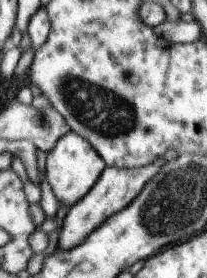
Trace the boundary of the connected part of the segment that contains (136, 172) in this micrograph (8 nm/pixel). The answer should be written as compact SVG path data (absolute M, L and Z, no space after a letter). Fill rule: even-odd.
M164 159L155 160L149 166L141 168L121 169L116 167L106 167L105 171L99 176L97 183L89 190L89 193L80 201L77 202L65 216L63 226L58 243L58 248L62 250L70 250L77 247L85 241L85 238L96 230L108 217L120 212L131 204L129 200L133 200L145 184L159 173L161 166L164 164Z

